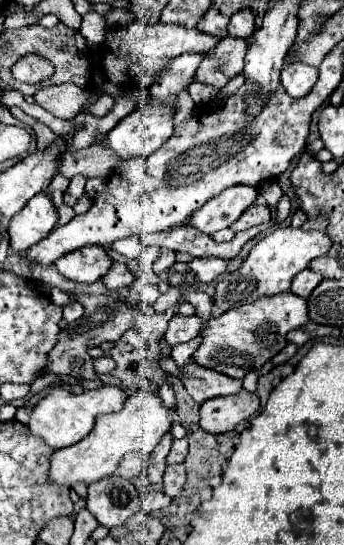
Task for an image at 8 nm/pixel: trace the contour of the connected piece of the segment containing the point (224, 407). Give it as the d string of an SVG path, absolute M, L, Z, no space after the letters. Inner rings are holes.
M242 390L234 396L210 398L200 406L200 428L210 434L234 430L242 420L256 414L260 400L256 394Z

